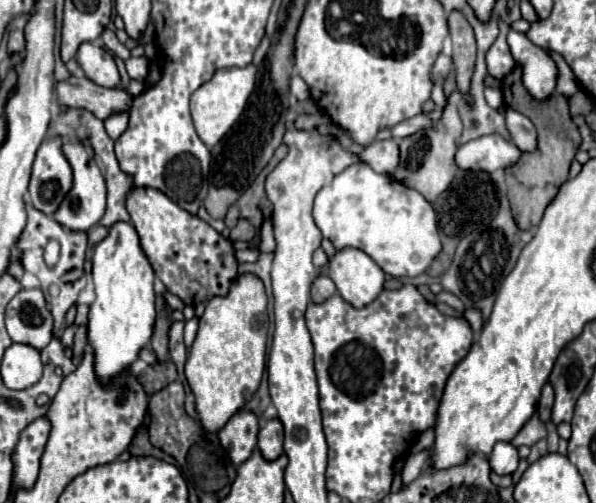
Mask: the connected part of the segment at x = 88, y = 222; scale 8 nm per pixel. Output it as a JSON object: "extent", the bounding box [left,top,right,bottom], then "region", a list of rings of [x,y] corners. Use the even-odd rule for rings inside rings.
{"extent":[53,139,107,231],"region":[[[77,139],[75,143],[63,143],[63,153],[73,169],[73,187],[67,193],[67,197],[61,201],[61,205],[53,213],[53,217],[71,231],[89,231],[93,225],[99,223],[99,219],[105,213],[105,197],[107,197],[105,177],[95,161],[93,149],[89,149],[83,141]]]}

